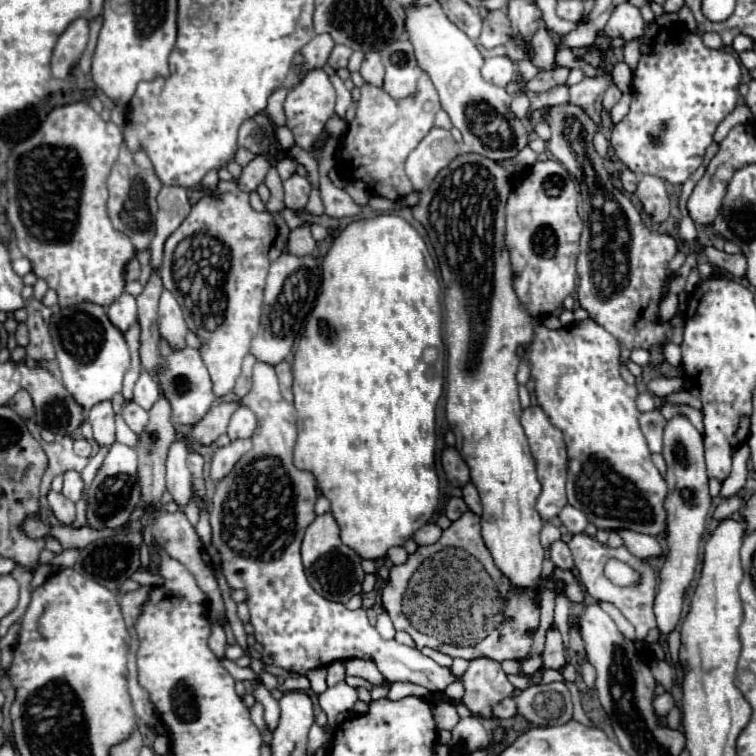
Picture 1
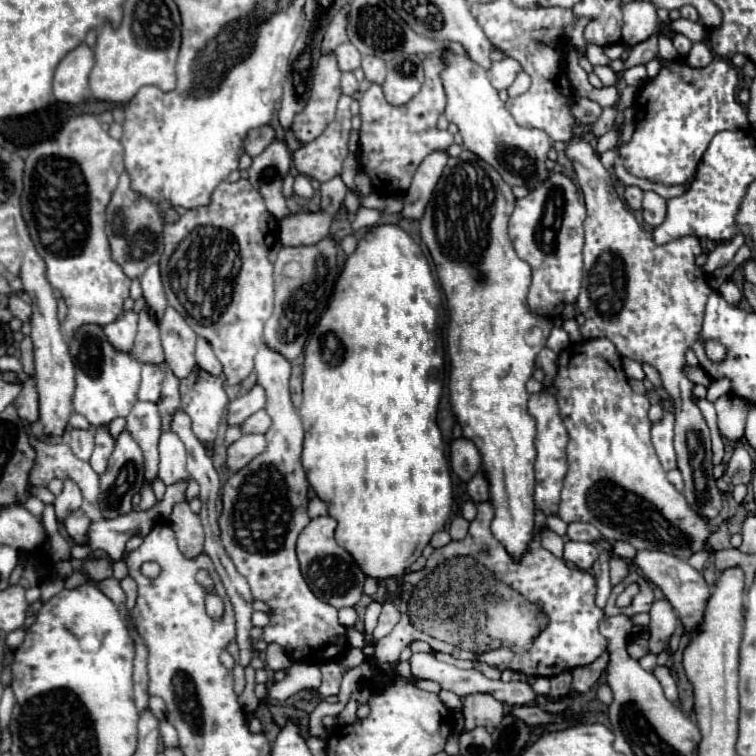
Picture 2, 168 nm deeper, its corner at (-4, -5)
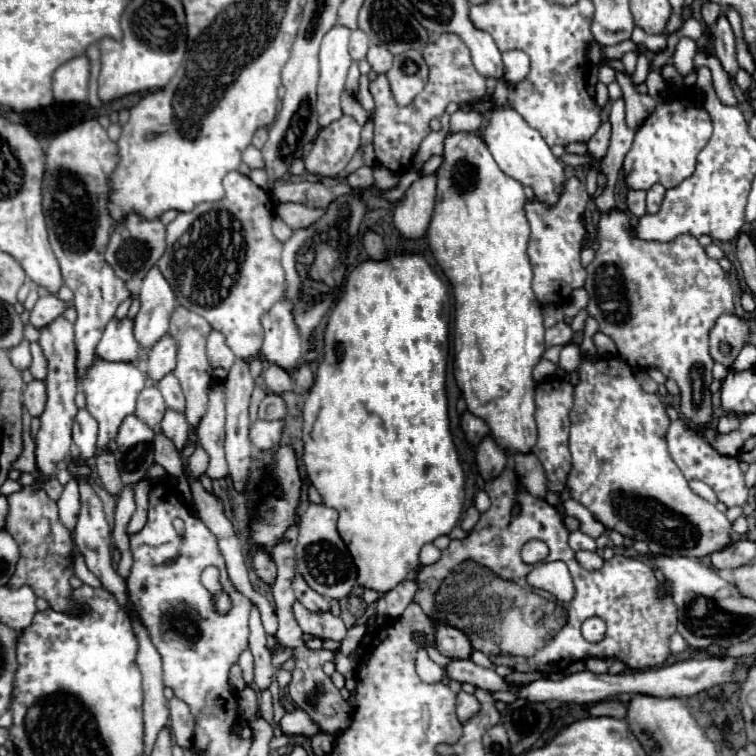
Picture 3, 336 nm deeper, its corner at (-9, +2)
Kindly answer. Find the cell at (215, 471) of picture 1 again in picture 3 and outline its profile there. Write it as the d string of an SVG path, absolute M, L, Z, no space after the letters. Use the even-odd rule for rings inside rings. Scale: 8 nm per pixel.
M257 420L251 424L251 442L259 448L259 450L271 450L277 448L281 442L281 434L283 434L283 420L273 420L273 422L265 422L265 420Z

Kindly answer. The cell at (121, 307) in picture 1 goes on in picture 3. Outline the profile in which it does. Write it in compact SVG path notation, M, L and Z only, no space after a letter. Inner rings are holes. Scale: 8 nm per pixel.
M129 318L111 320L97 346L97 354L107 362L135 362L139 344L135 344L133 322Z

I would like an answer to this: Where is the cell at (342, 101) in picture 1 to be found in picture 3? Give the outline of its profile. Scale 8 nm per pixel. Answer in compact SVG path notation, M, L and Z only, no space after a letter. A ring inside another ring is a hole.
M341 116L337 122L321 128L317 134L309 156L305 158L305 168L317 176L337 176L351 160L359 146L361 126L351 116Z

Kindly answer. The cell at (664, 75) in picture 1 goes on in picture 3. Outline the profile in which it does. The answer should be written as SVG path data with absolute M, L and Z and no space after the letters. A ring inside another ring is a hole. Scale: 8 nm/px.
M667 100L655 108L655 112L643 122L637 130L633 148L625 156L623 172L625 184L631 190L649 190L653 184L663 184L673 188L683 182L695 170L697 154L705 148L711 138L711 118L707 110L701 108L695 100Z

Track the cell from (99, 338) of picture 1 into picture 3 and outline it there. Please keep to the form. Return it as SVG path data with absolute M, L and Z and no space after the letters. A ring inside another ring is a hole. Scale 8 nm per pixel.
M97 360L85 374L81 382L81 390L87 394L87 410L91 416L99 422L99 434L97 434L97 450L105 450L109 440L117 436L117 430L121 422L135 412L135 402L139 392L145 386L145 376L135 368L135 364L129 362L105 362Z

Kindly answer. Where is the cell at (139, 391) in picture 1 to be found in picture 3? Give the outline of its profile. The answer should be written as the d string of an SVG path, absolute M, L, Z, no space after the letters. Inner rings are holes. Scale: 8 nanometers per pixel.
M167 332L151 350L149 350L149 376L153 380L161 380L167 372L175 370L175 358L177 358L177 342Z

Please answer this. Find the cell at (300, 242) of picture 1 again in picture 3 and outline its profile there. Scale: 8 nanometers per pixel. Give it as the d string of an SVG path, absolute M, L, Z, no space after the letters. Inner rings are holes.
M293 202L277 204L277 216L293 230L311 226L315 220L319 220L319 216L323 216L323 212L325 210L321 208L307 208L303 204L293 204Z

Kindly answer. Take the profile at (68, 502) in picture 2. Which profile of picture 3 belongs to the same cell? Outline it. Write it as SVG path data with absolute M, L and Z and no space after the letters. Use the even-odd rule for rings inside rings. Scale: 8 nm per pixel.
M71 480L61 498L57 500L57 506L59 506L59 520L63 522L63 526L67 530L75 530L75 524L77 524L77 516L79 516L79 488L77 488L77 480Z

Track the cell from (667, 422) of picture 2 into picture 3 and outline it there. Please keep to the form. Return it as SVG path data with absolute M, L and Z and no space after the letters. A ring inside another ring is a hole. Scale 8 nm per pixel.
M683 420L671 422L669 432L667 432L667 446L669 446L671 458L681 468L681 472L687 480L701 480L707 486L711 486L715 490L717 498L725 506L737 506L737 504L747 502L749 488L745 486L743 472L739 468L739 460L733 456L723 456L715 448L711 448L705 440L699 440L699 436L695 436L695 432L691 428L687 428L687 424Z

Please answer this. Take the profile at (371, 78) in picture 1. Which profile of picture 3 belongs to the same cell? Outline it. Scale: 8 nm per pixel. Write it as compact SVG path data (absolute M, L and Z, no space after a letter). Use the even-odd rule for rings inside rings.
M371 46L367 52L367 62L371 64L371 68L381 74L387 72L393 64L393 54L389 50L385 50L383 46Z

